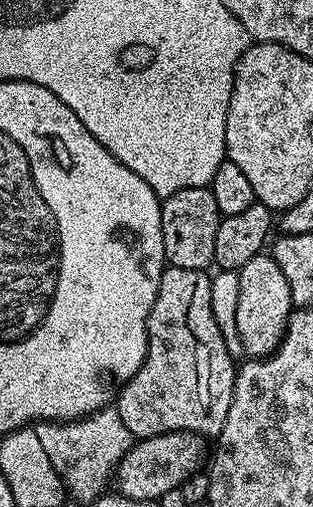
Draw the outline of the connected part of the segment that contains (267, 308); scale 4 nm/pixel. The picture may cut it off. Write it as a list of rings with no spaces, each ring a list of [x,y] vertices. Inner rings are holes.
[[[270,254],[254,256],[238,271],[240,289],[237,303],[237,334],[240,335],[244,353],[251,358],[270,356],[287,329],[287,320],[293,311],[289,282],[285,282],[285,274],[281,274],[281,266]]]

